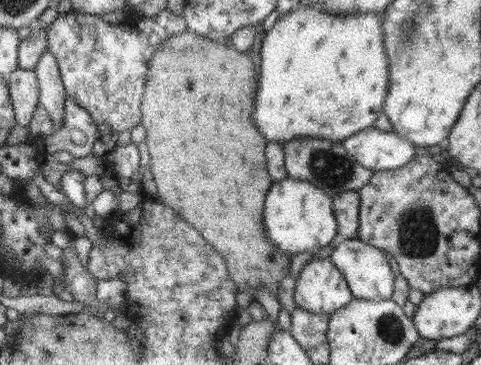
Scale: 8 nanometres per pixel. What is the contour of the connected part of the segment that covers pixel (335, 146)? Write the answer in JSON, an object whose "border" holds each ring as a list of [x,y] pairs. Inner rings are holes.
{"border":[[[298,137],[298,139],[285,141],[282,146],[287,175],[293,179],[302,179],[315,187],[320,187],[331,198],[338,193],[358,191],[374,174],[370,169],[357,163],[347,153],[342,142],[333,142],[317,137]]]}

